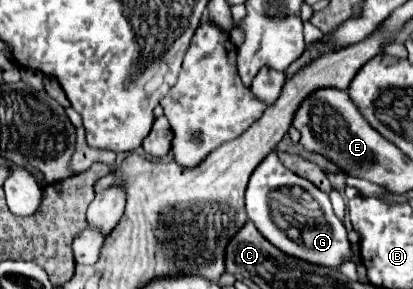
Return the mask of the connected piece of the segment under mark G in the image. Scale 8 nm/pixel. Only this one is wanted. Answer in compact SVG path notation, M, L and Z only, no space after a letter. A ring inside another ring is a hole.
M276 150L270 152L266 160L260 162L260 168L256 168L256 172L252 172L250 176L246 188L246 212L248 218L256 224L258 232L288 256L298 256L298 260L308 260L310 264L320 264L324 268L336 268L336 270L346 260L354 262L354 250L346 238L346 228L332 212L330 198L324 192L320 192L314 184L282 166L280 160L276 158ZM286 188L296 188L296 192L286 192ZM278 212L310 212L310 214L306 224L296 222L292 230L284 232L282 228L278 228Z

